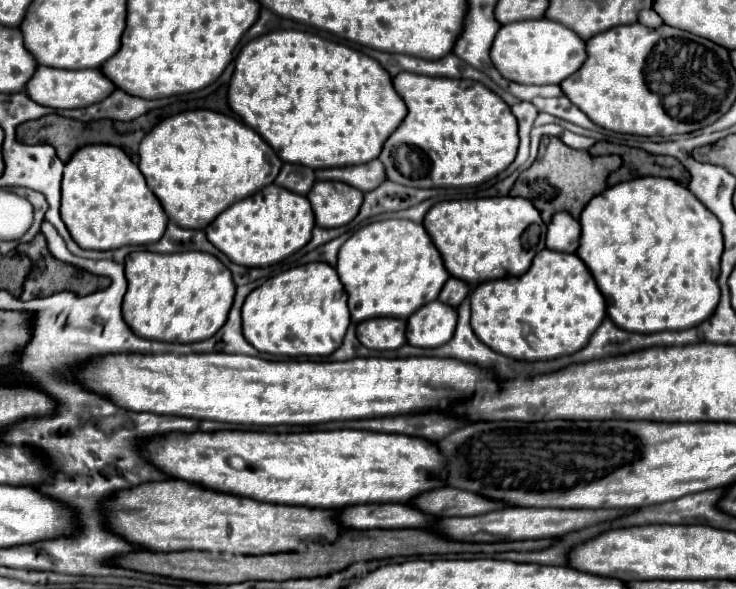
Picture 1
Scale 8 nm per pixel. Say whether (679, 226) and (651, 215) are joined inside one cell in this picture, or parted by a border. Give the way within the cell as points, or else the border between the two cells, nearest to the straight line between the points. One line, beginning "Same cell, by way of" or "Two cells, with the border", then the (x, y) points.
Same cell, by way of (663, 223)

